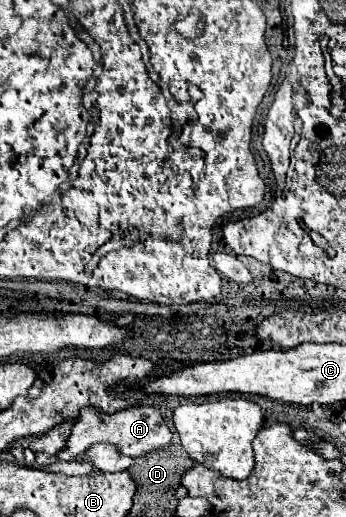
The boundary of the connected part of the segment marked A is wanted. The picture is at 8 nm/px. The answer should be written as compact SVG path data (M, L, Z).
M132 406L114 414L100 414L92 408L84 408L82 416L78 418L78 424L74 424L70 438L66 440L66 446L56 454L58 462L78 462L82 454L96 442L106 442L118 448L120 454L136 458L146 452L152 452L156 448L166 448L172 440L172 432L162 420L160 412L152 406Z

